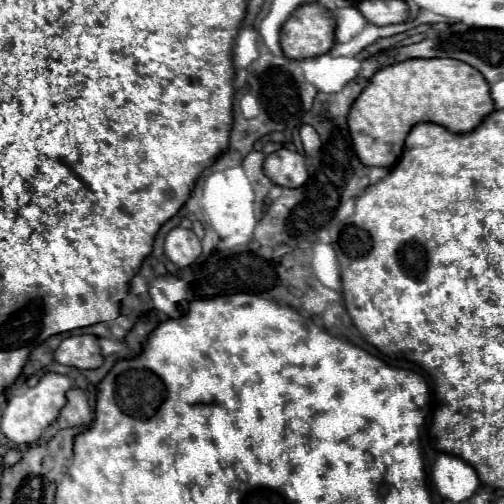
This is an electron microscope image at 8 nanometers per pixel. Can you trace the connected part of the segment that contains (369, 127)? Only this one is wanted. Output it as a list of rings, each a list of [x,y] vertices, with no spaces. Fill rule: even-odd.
[[[406,60],[392,68],[382,68],[372,78],[372,84],[352,104],[348,126],[354,150],[364,166],[392,168],[402,154],[404,140],[412,126],[432,122],[444,126],[452,134],[472,132],[482,120],[494,112],[490,86],[476,68],[452,60]]]

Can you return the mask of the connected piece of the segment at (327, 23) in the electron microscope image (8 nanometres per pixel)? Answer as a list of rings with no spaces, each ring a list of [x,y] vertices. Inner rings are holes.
[[[318,4],[296,8],[282,26],[280,46],[286,58],[306,60],[332,50],[334,46],[334,16]]]

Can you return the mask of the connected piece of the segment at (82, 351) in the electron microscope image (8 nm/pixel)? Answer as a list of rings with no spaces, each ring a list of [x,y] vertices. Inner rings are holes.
[[[70,336],[62,340],[58,350],[54,352],[54,360],[64,366],[88,370],[88,368],[100,368],[104,356],[100,352],[96,336]]]

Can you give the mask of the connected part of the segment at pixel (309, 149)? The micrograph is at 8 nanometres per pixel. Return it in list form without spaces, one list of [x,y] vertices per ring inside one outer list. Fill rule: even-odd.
[[[304,124],[304,126],[300,128],[300,138],[302,138],[302,144],[304,144],[304,150],[306,150],[306,154],[308,154],[308,156],[316,156],[316,154],[320,152],[320,146],[322,146],[322,140],[320,140],[318,132],[316,132],[316,130],[312,128],[312,126]]]

